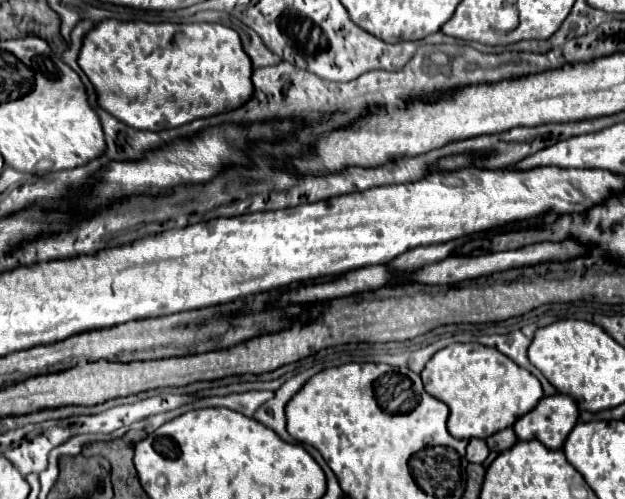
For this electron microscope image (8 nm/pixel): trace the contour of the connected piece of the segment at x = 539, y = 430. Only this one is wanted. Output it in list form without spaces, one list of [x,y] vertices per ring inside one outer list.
[[[553,394],[541,398],[529,414],[515,422],[513,430],[519,440],[539,440],[551,450],[561,450],[577,422],[577,402],[567,394]]]

